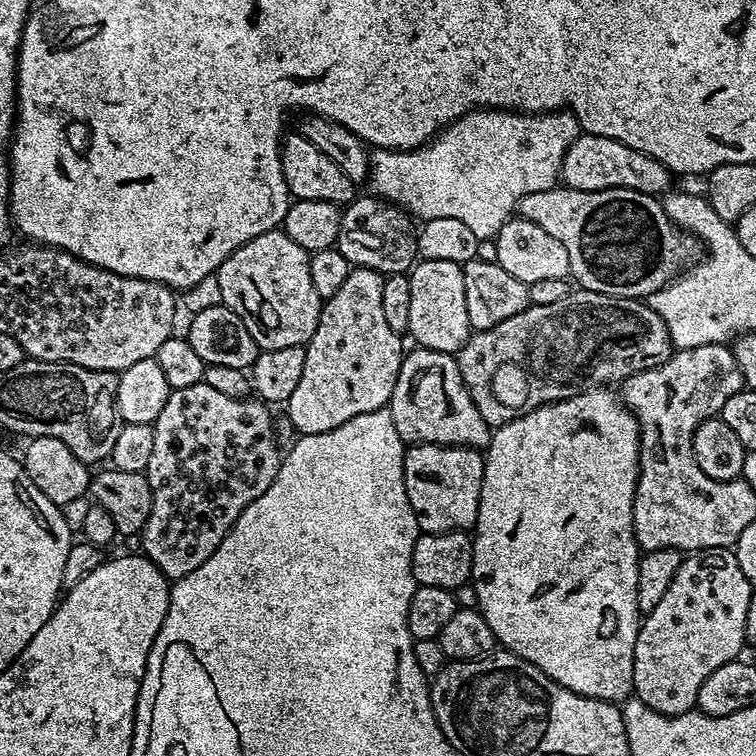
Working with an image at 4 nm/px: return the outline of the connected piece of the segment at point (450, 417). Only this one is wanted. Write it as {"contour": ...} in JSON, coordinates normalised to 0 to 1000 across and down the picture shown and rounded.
{"contour":[[[546,459],[529,481],[516,538],[526,574],[545,587],[595,587],[640,595],[648,581],[648,563],[632,548],[611,505],[603,471]]]}

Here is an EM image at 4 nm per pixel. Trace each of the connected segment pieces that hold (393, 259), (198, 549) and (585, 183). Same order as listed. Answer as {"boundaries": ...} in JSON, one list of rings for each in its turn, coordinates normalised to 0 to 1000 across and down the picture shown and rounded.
{"boundaries":[[[[492,257],[485,258],[478,258],[454,276],[450,312],[443,327],[448,328],[462,351],[472,354],[493,354],[504,362],[538,361],[548,349],[546,292],[528,274],[516,272],[515,266]]],[[[269,505],[224,517],[220,537],[214,537],[214,548],[209,548],[205,561],[201,562],[204,597],[198,601],[198,616],[193,626],[198,638],[201,668],[198,669],[198,685],[188,705],[188,716],[190,714],[189,734],[194,735],[205,746],[208,754],[216,762],[222,763],[224,769],[239,767],[246,759],[262,754],[262,749],[267,749],[267,743],[272,743],[272,738],[278,738],[278,733],[283,733],[283,728],[288,728],[294,712],[310,696],[310,690],[317,684],[320,675],[325,675],[325,669],[331,669],[331,664],[336,664],[336,659],[341,659],[364,638],[373,603],[369,597],[365,599],[365,587],[360,583],[360,550],[354,545],[358,545],[356,536],[343,528],[302,525]]],[[[769,177],[749,198],[741,220],[741,238],[745,247],[759,251],[790,254],[803,249],[832,249],[858,257],[877,257],[885,253],[886,229],[864,206],[849,204],[812,183]]]]}

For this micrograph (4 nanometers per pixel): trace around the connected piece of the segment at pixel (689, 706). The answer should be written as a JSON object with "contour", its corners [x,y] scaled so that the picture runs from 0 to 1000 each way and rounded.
{"contour":[[[938,725],[935,729],[917,729],[906,734],[899,753],[892,759],[885,778],[874,795],[851,816],[847,837],[839,854],[839,911],[840,925],[860,934],[877,947],[896,947],[921,937],[923,913],[929,902],[939,897],[950,881],[975,872],[987,857],[984,829],[987,802],[997,787],[997,774],[981,759],[972,729],[963,725]]]}

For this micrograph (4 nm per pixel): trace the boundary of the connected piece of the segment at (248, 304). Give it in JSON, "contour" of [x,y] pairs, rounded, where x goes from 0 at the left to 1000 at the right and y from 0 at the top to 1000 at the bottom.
{"contour":[[[374,304],[341,310],[294,347],[284,365],[298,407],[315,415],[340,462],[406,456],[421,431],[426,398],[410,373],[409,333]]]}

